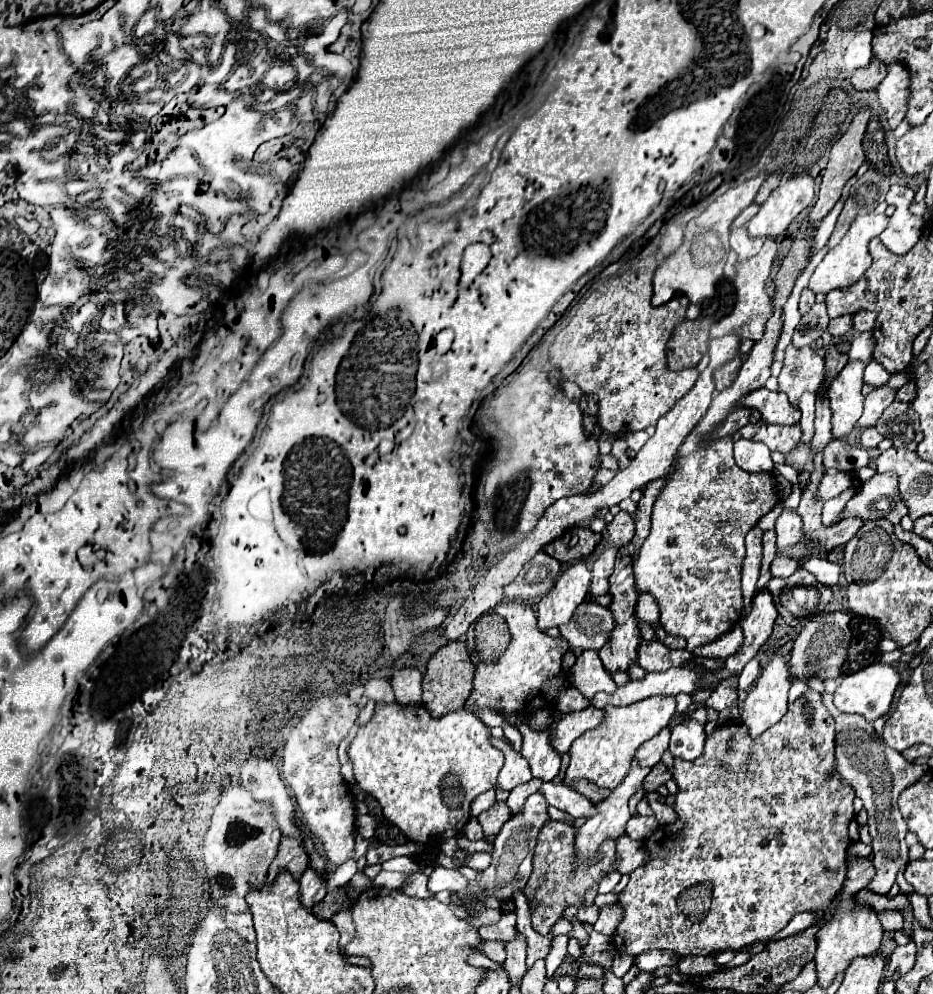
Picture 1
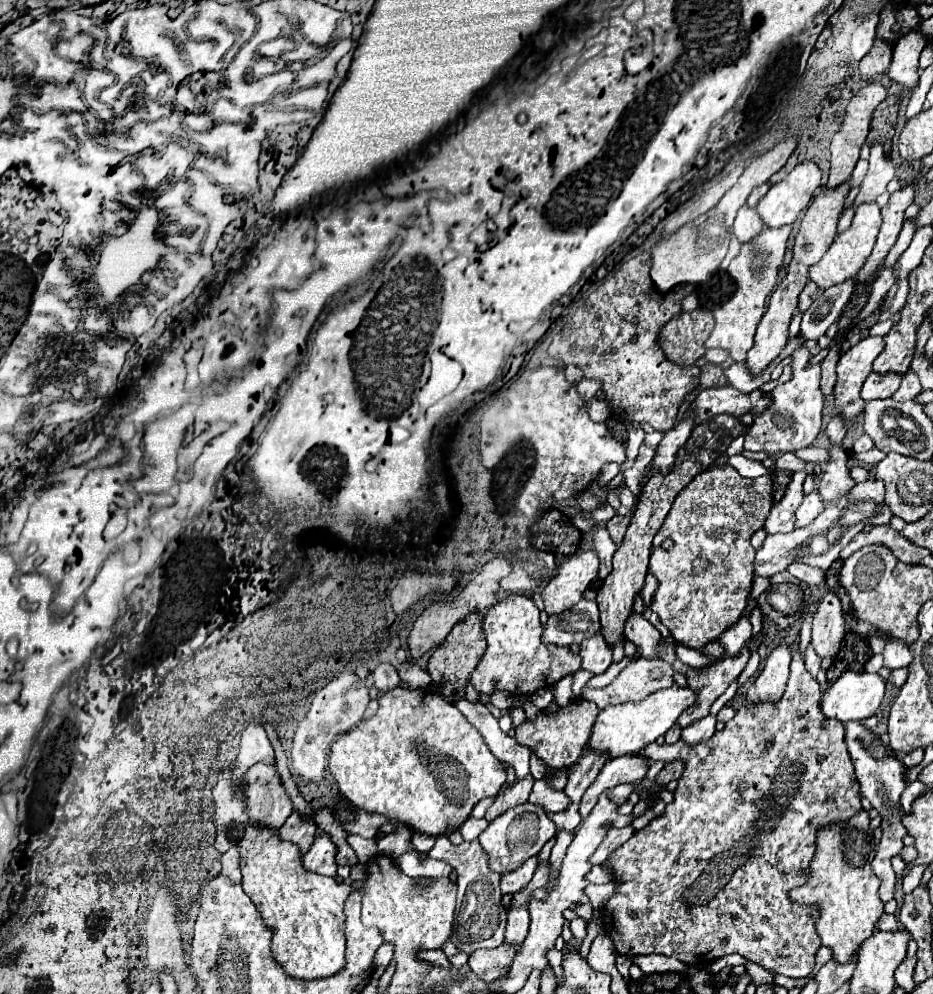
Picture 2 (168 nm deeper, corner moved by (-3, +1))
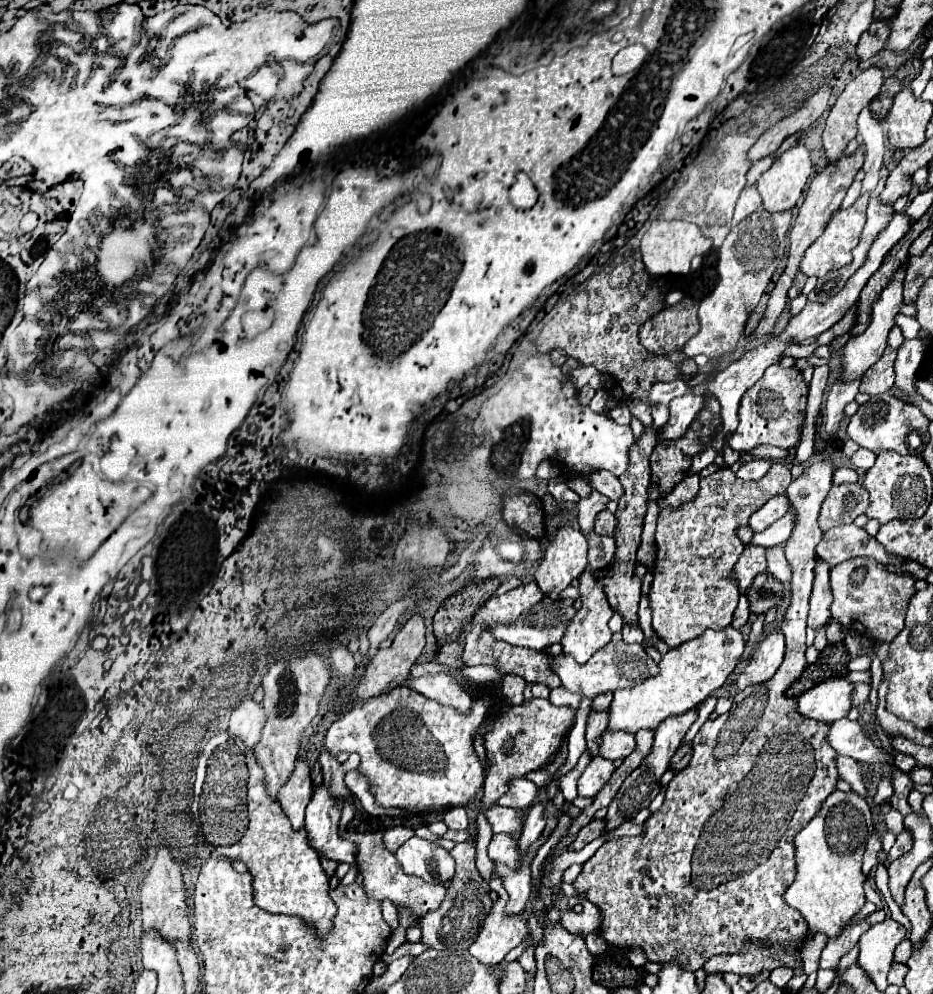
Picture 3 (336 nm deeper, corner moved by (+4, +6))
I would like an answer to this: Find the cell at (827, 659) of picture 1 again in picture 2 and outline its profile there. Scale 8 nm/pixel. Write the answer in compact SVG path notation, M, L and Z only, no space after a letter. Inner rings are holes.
M831 592L819 602L817 614L813 616L811 646L821 658L835 658L845 636L845 620L841 612L839 598Z

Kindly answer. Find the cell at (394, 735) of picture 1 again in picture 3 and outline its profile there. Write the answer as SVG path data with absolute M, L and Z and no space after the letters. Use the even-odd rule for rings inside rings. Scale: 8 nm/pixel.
M392 689L340 715L330 725L324 739L324 747L334 757L342 751L358 753L362 757L360 771L370 779L376 803L382 807L400 807L410 813L428 813L438 809L460 807L466 805L484 783L484 769L478 755L474 753L472 739L478 733L478 727L484 721L490 705L490 701L474 701L472 709L464 715L454 707L430 701L412 689Z

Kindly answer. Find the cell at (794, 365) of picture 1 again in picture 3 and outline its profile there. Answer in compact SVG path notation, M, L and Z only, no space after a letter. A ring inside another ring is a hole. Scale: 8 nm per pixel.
M774 363L764 371L764 375L750 387L742 401L740 401L740 425L736 433L728 439L730 449L734 451L750 451L756 445L768 443L782 449L792 449L800 443L800 427L804 423L806 413L806 397L808 397L808 385L804 383L802 371L796 367L780 367L780 363Z

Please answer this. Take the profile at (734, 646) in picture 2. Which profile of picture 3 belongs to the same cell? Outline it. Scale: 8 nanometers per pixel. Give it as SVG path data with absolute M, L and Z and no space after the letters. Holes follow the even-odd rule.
M726 627L724 631L706 631L698 639L686 641L680 647L670 649L662 655L656 677L646 679L646 683L630 689L614 691L608 729L624 729L628 733L636 733L638 729L656 729L664 719L672 715L682 715L698 707L726 683L728 675L740 661L742 651L744 639L742 633L734 627Z

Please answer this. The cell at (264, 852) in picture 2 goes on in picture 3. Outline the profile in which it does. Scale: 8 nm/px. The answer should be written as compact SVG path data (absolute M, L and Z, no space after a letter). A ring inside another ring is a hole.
M242 747L242 755L246 755L246 771L250 771L250 779L246 779L246 831L242 839L236 839L230 847L220 847L218 855L248 865L254 877L254 901L260 909L268 913L298 915L314 925L316 933L326 933L336 915L336 907L328 897L328 875L320 865L320 857L310 847L306 829L294 831L280 803L266 793L264 771L254 751Z

